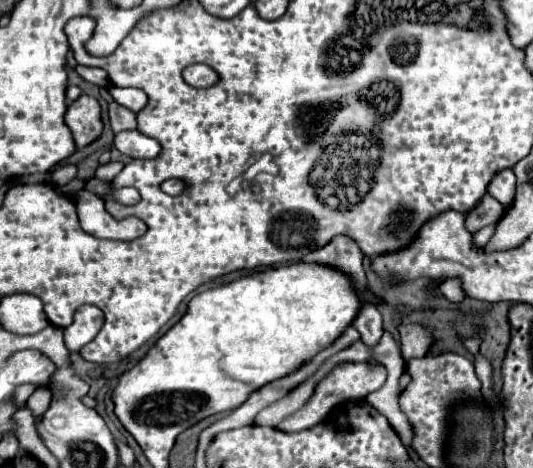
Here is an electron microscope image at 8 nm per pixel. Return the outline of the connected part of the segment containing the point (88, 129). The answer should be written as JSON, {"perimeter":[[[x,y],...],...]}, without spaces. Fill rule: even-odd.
{"perimeter":[[[83,94],[77,102],[73,102],[67,108],[65,124],[71,128],[73,138],[79,148],[85,148],[91,142],[95,142],[103,132],[101,106],[98,100],[95,100],[93,96]]]}

